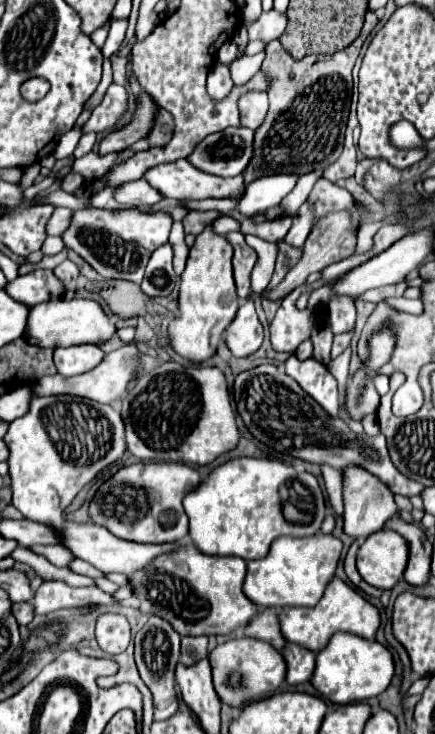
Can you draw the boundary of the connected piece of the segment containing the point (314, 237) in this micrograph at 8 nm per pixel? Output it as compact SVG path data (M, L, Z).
M335 212L333 216L325 216L325 220L317 222L315 228L311 230L307 242L305 242L301 260L287 272L287 276L283 278L283 282L271 292L271 298L273 300L285 298L293 288L301 286L307 280L309 274L319 272L325 266L333 264L333 262L339 262L343 258L349 258L353 254L353 250L355 250L355 234L357 234L357 228L353 228L353 224L349 224L349 216L345 216L345 212Z

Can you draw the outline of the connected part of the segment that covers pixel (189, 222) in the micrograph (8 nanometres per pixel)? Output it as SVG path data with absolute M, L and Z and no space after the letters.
M191 210L185 218L183 218L183 226L185 226L185 234L201 234L213 220L217 220L221 216L221 212L217 210Z

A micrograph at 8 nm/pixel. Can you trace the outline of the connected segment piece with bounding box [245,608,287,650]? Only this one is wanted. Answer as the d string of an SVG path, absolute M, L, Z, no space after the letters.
M265 608L263 612L259 612L251 624L245 626L245 636L251 638L259 638L269 642L273 648L283 650L287 640L281 634L281 626L279 626L279 610L277 608Z

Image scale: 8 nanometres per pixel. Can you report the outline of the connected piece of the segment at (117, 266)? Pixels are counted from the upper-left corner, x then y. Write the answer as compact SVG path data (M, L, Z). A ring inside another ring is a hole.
M83 208L75 210L71 216L69 228L61 234L67 248L83 256L103 278L123 278L135 284L141 284L145 266L153 248L169 240L173 218L163 212L143 212L139 208Z

